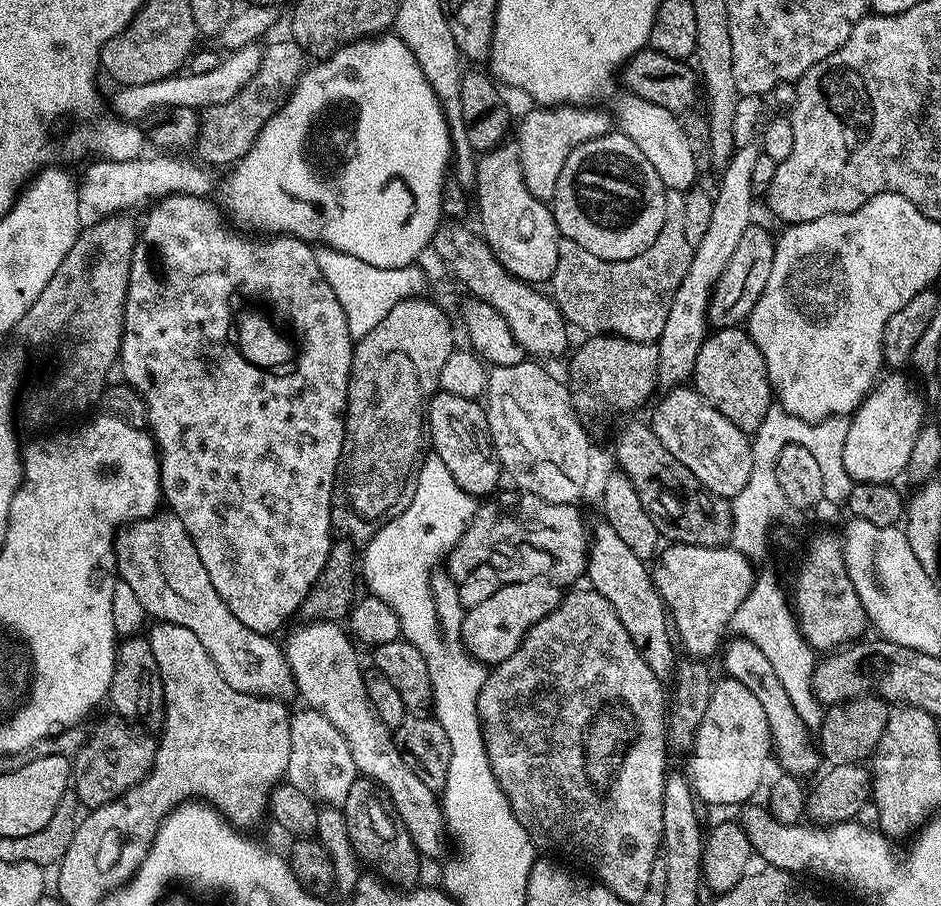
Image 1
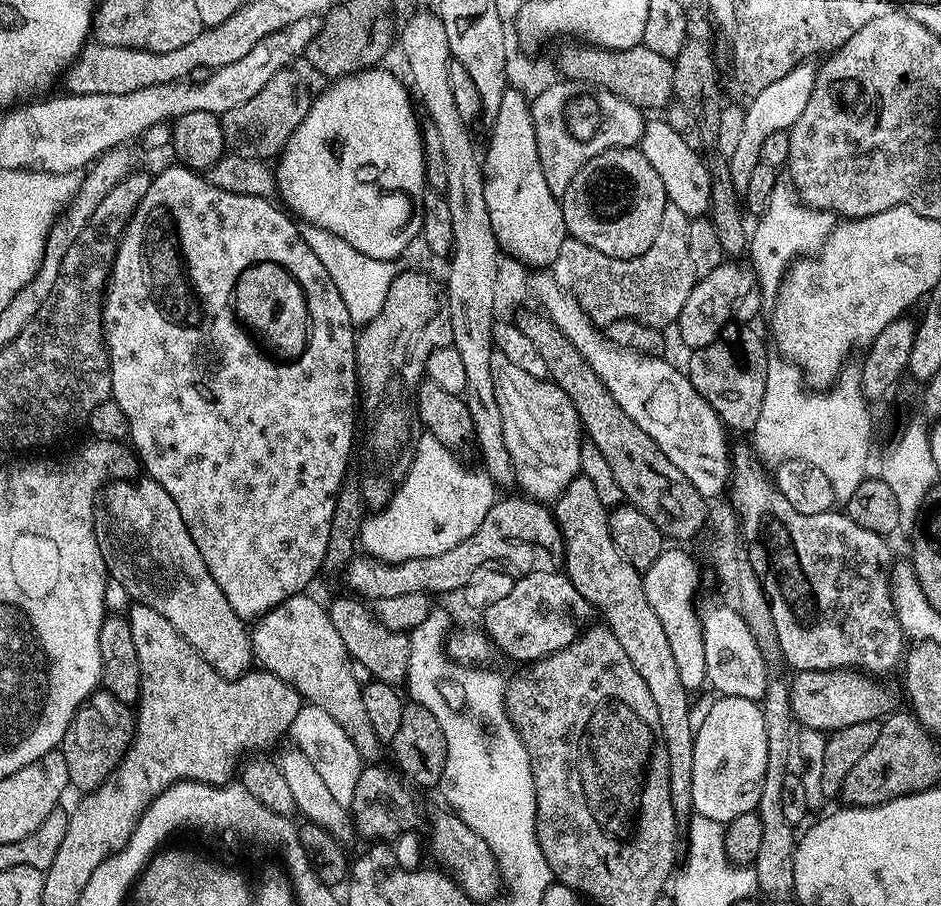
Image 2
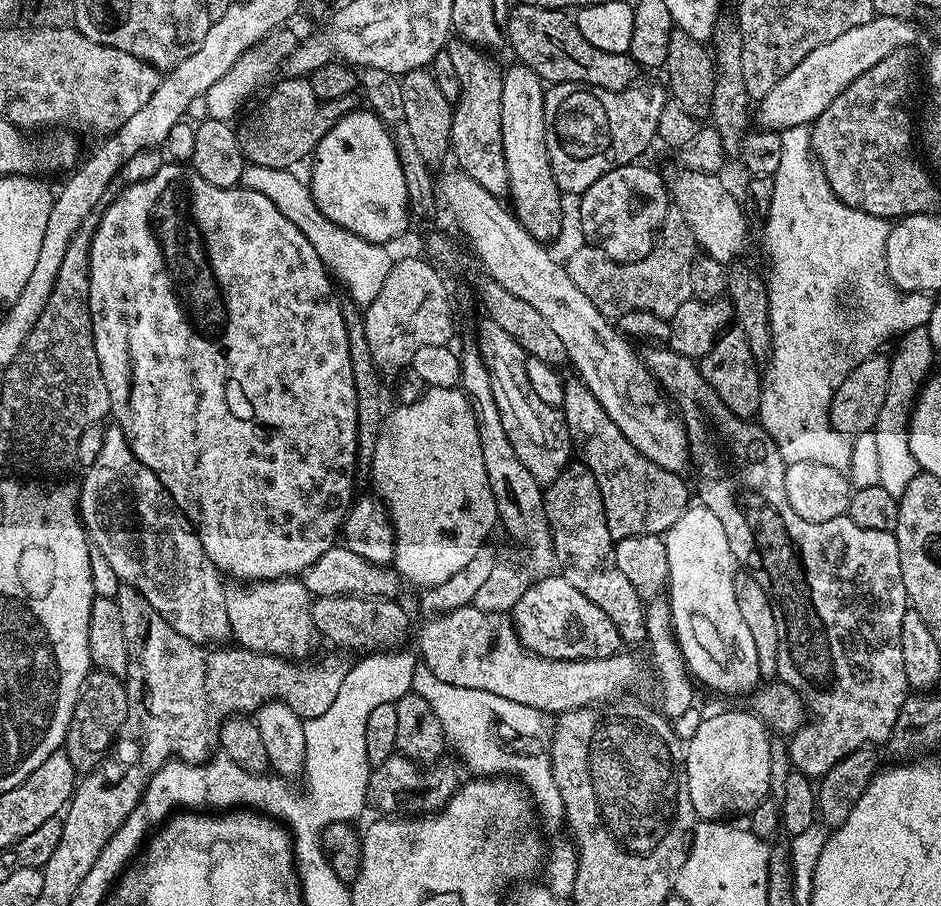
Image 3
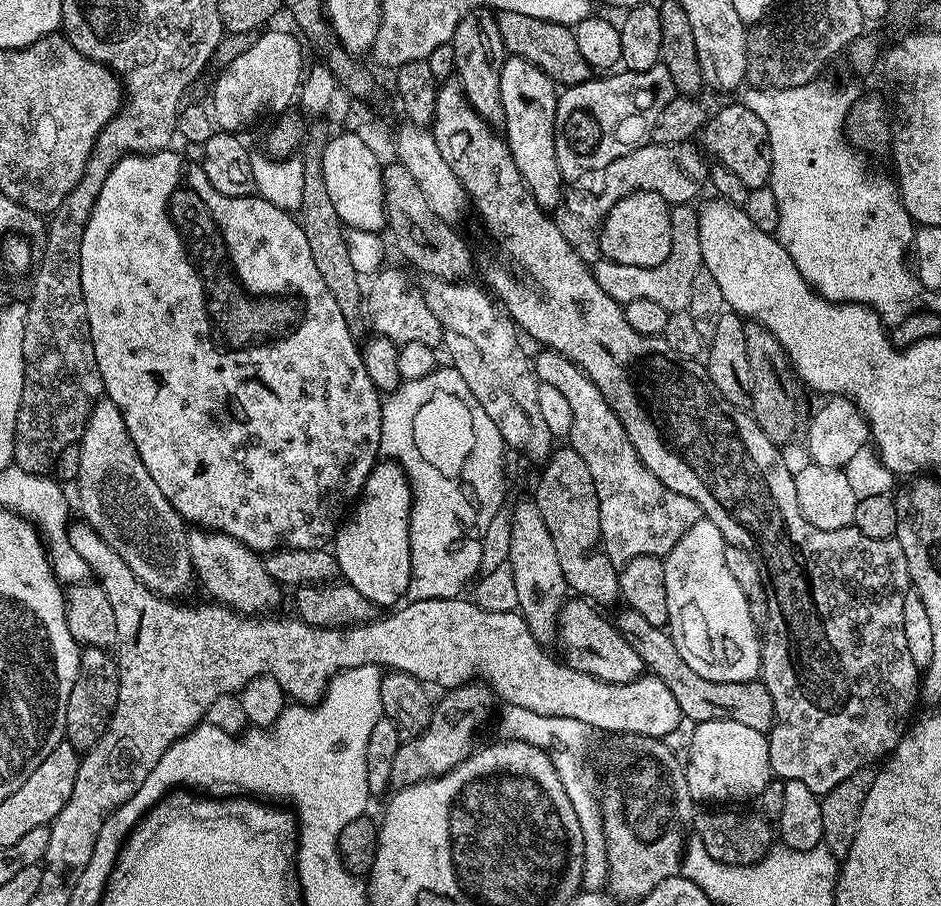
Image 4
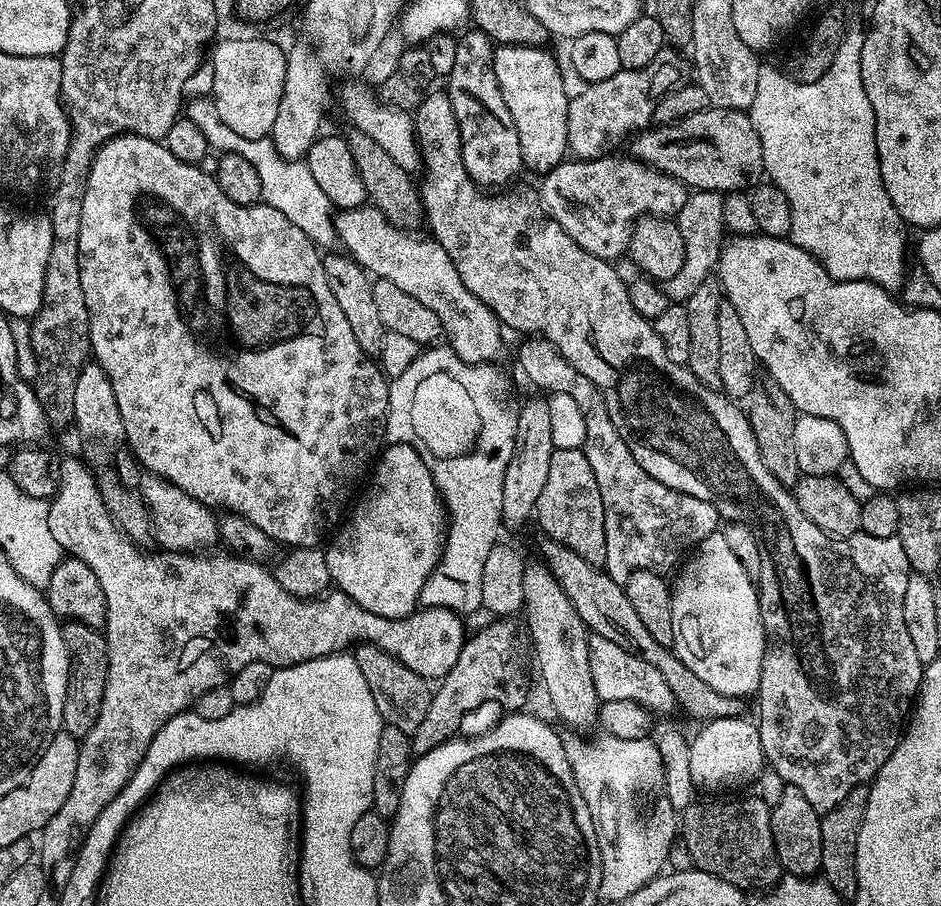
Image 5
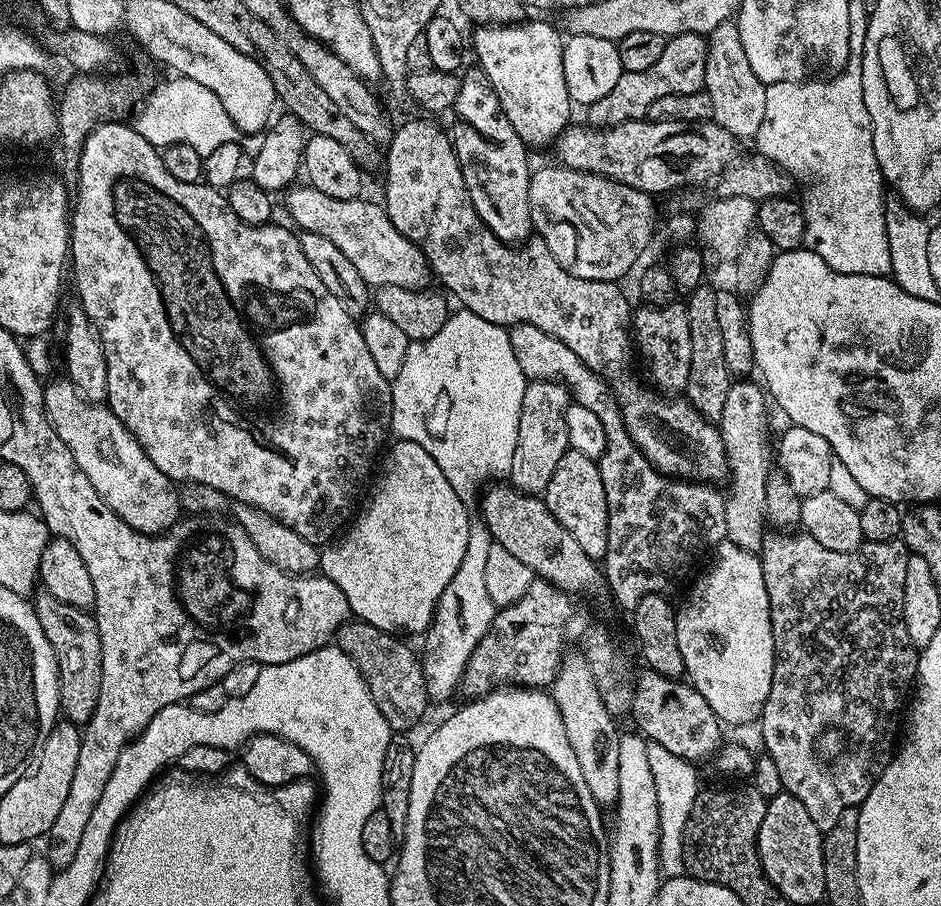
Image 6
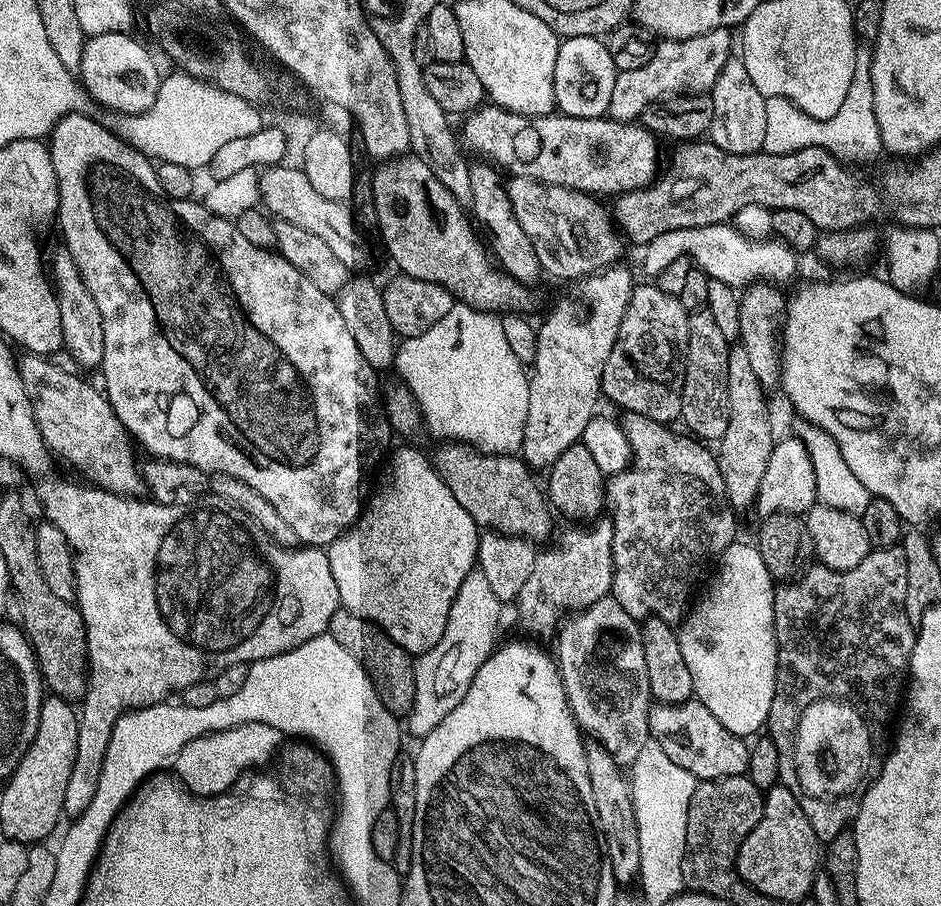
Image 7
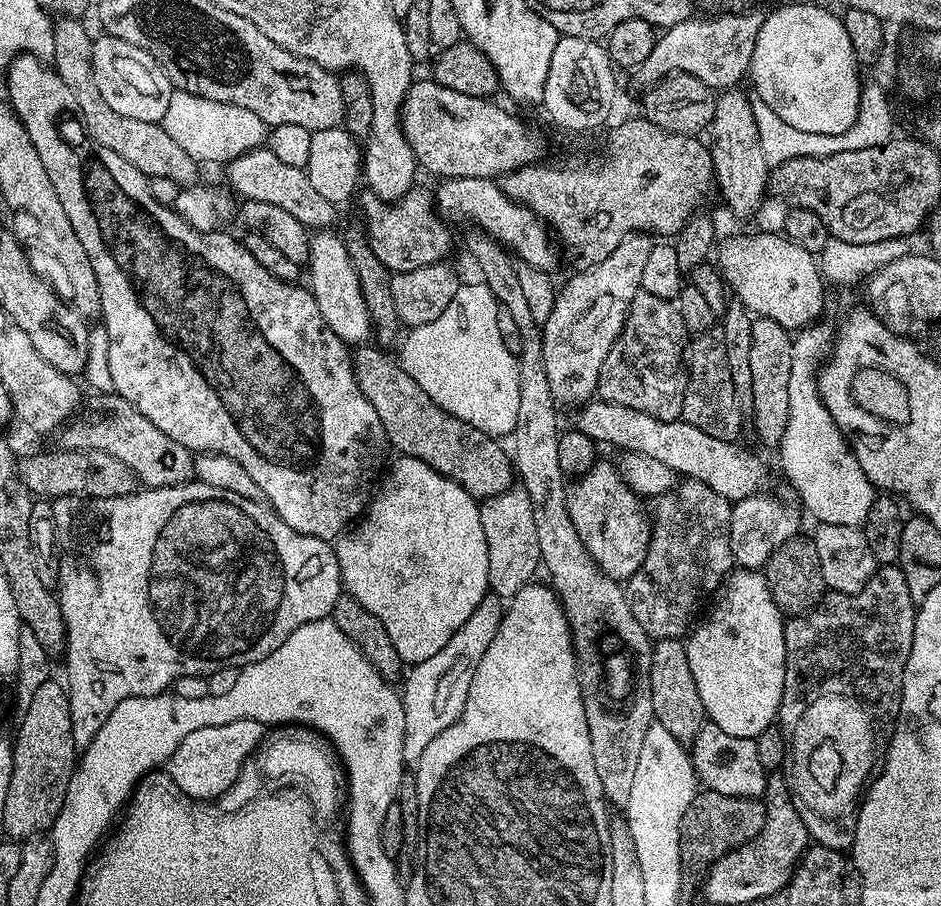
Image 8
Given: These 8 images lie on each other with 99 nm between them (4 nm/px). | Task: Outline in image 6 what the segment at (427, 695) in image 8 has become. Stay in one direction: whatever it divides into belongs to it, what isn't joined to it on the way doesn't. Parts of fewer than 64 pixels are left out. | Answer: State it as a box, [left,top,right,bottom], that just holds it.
[422,522,497,701]

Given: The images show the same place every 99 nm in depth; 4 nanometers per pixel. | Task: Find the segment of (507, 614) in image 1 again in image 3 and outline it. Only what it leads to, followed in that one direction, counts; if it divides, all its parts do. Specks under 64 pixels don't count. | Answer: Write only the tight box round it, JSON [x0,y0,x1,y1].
[510,574,622,660]

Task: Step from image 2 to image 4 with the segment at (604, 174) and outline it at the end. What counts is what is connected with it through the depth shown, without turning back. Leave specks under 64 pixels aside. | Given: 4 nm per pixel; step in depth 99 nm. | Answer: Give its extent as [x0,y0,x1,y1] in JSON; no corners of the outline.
[600,192,672,266]

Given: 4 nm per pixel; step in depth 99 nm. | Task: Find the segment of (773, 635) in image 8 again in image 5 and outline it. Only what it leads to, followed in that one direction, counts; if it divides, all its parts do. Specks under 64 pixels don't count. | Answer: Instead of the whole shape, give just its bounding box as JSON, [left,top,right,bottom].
[672,530,764,697]

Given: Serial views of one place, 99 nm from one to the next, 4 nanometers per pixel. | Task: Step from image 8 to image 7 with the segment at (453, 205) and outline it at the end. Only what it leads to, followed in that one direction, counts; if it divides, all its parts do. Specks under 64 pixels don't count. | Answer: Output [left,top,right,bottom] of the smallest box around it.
[506,176,621,282]

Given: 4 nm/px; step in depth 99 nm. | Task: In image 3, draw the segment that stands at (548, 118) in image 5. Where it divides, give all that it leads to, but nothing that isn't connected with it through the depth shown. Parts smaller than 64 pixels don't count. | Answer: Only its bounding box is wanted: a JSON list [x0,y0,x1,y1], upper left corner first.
[502,63,564,242]

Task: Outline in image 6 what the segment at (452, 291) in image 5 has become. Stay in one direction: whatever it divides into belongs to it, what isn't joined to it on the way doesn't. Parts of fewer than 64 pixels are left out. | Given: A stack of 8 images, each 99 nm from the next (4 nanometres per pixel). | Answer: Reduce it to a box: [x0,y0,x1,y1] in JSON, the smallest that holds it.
[286,186,433,290]

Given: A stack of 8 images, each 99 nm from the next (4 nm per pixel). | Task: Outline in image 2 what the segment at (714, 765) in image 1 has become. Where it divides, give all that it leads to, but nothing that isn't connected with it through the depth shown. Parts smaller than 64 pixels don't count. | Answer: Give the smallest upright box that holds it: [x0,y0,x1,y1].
[692,696,766,825]

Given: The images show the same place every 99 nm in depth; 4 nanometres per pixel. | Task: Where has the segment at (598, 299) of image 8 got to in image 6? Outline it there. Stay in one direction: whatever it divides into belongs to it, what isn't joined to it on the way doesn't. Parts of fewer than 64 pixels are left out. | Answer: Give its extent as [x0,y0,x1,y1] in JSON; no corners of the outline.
[507,381,571,495]

